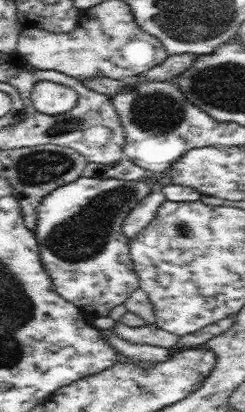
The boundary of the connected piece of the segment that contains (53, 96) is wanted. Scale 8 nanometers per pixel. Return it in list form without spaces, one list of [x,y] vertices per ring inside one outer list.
[[[38,81],[30,95],[35,110],[44,115],[63,115],[75,108],[78,93],[67,85],[54,81]]]

